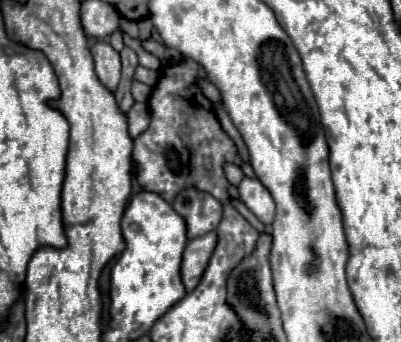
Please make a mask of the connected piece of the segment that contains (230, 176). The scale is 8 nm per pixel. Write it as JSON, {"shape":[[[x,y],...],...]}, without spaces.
{"shape":[[[232,163],[225,164],[224,172],[228,181],[236,187],[240,183],[240,180],[242,180],[242,178],[244,177],[241,168]]]}

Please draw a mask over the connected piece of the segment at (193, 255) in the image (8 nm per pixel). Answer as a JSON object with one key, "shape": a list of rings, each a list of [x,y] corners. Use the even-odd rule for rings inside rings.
{"shape":[[[216,230],[188,242],[188,246],[184,250],[184,260],[182,260],[182,280],[184,280],[186,292],[192,292],[196,288],[196,284],[200,282],[216,244],[218,244]]]}

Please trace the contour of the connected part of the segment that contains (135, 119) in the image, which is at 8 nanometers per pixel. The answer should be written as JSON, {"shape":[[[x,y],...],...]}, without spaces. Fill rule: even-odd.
{"shape":[[[134,104],[132,110],[128,112],[128,122],[130,122],[130,136],[136,140],[150,124],[150,114],[148,114],[148,104]]]}

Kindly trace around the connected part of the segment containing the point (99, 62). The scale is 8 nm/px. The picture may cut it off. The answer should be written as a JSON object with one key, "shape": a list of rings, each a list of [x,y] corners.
{"shape":[[[96,42],[92,46],[92,56],[94,56],[94,68],[96,68],[100,82],[110,92],[116,92],[118,82],[120,82],[120,56],[118,56],[118,52],[106,42]]]}

